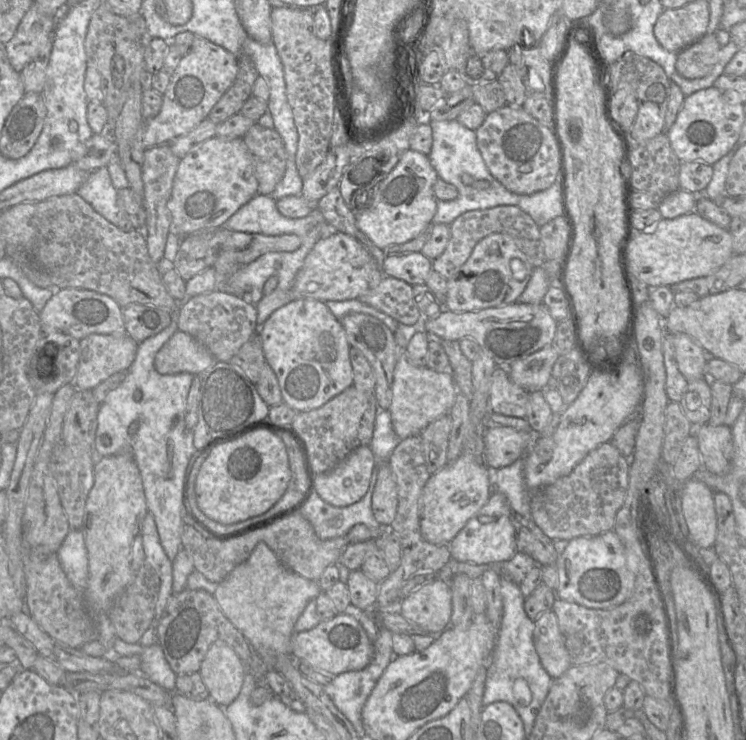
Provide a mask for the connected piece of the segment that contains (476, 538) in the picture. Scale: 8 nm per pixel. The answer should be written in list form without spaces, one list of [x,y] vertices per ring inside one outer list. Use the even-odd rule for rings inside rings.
[[[493,491],[488,501],[477,511],[449,543],[451,559],[477,565],[501,565],[517,551],[515,530],[512,524],[512,510],[506,497]]]

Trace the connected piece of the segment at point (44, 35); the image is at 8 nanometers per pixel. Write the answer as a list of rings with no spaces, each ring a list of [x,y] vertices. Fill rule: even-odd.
[[[34,3],[22,18],[14,36],[2,48],[17,72],[38,58],[49,58],[56,19],[38,11]]]

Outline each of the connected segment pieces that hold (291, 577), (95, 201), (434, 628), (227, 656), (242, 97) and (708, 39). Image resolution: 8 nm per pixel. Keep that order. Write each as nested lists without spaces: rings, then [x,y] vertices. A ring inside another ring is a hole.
[[[264,542],[236,566],[220,583],[213,596],[226,618],[242,633],[265,665],[273,668],[276,657],[291,654],[294,625],[308,602],[321,593],[318,581],[301,577],[285,567]]]
[[[107,167],[91,172],[76,193],[115,226],[125,214],[117,203],[117,189],[112,184]]]
[[[436,579],[412,591],[400,604],[400,614],[419,625],[427,634],[438,635],[450,626],[452,595],[450,582]]]
[[[223,642],[213,643],[199,669],[209,697],[217,705],[226,707],[238,696],[247,668],[236,652]]]
[[[247,55],[236,56],[238,73],[230,88],[211,109],[208,119],[219,124],[237,114],[247,99],[252,96],[252,88],[259,76],[254,63]]]
[[[715,33],[705,34],[678,53],[676,70],[687,79],[702,78],[710,73],[721,49]]]

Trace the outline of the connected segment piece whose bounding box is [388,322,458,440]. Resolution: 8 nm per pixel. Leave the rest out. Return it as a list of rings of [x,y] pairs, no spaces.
[[[399,322],[394,332],[396,344],[400,347],[400,355],[394,369],[392,401],[388,411],[391,415],[393,429],[401,440],[419,435],[431,422],[448,414],[458,393],[449,371],[436,372],[427,367],[414,366],[407,360],[405,349],[410,340],[410,330],[415,328]]]

